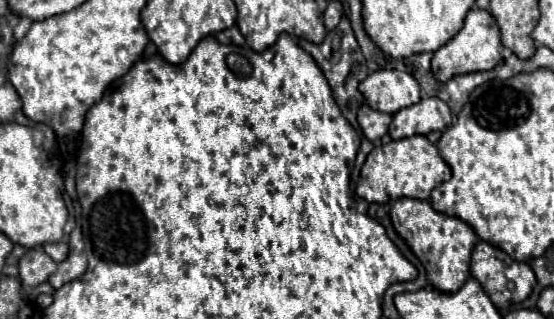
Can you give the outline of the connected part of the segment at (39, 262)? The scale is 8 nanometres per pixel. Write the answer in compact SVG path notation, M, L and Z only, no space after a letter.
M28 249L18 263L22 283L30 287L36 287L48 281L48 277L56 273L56 267L58 265L42 249Z

